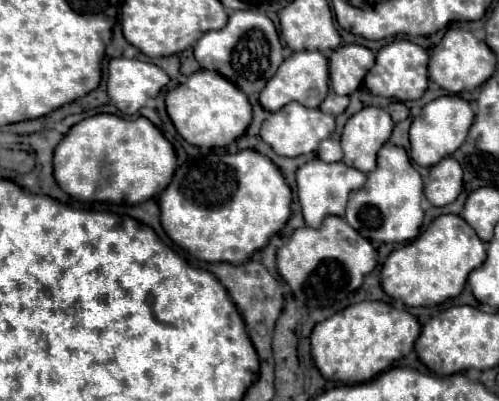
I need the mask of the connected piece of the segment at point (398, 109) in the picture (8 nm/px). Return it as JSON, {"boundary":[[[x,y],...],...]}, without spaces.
{"boundary":[[[393,101],[393,103],[387,107],[387,111],[389,111],[389,115],[391,115],[391,119],[393,119],[395,123],[405,121],[405,119],[409,117],[409,109],[407,109],[403,103],[399,103],[399,101]]]}

